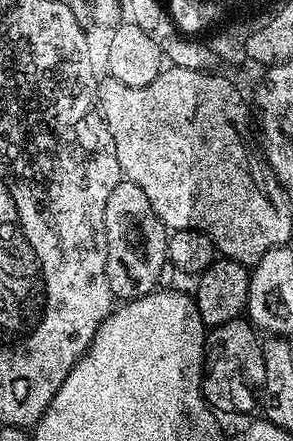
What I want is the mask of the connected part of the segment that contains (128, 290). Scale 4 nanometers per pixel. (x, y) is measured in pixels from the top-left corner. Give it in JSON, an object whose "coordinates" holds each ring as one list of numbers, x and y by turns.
{"coordinates":[[123,180,112,188,112,196,108,196,108,205,104,208,104,236,106,237,106,276,108,288,112,288,115,299,129,300,151,294,159,289,162,269,167,269,166,240,168,231,165,224,158,219,148,196,144,196,136,184]]}

